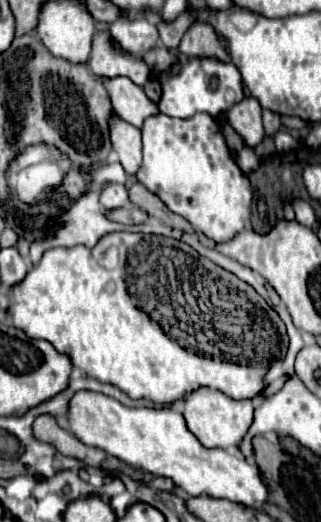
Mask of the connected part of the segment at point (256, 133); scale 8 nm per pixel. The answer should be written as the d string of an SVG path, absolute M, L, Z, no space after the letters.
M245 97L243 101L235 103L229 109L227 117L231 127L245 139L249 147L255 147L265 137L265 129L261 121L261 105L255 97Z

